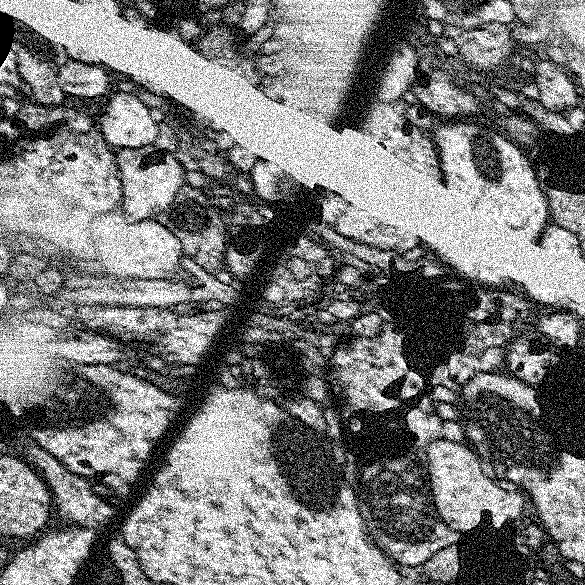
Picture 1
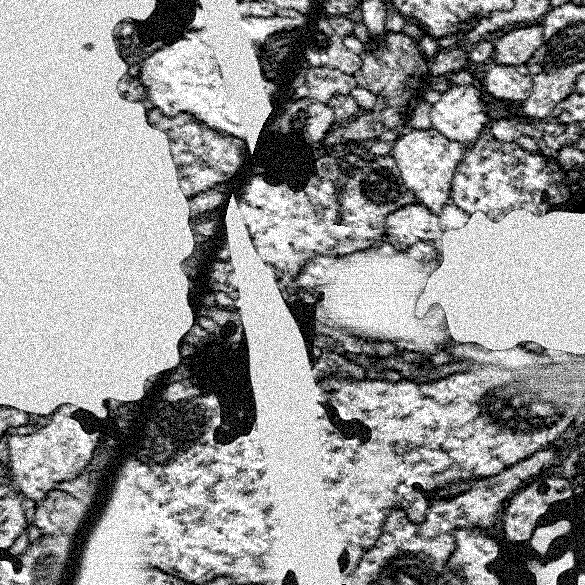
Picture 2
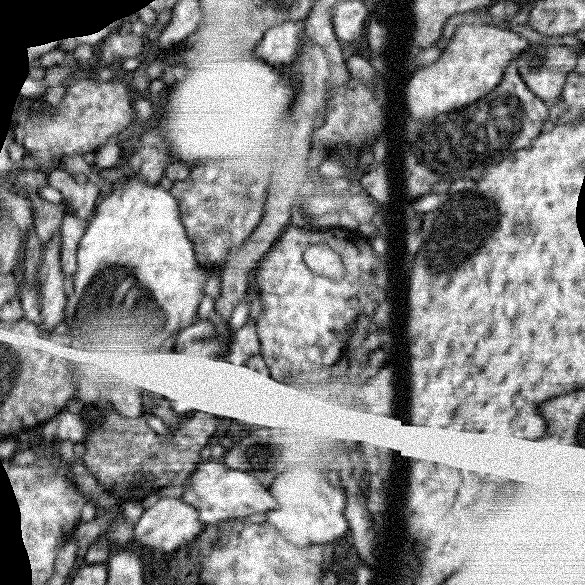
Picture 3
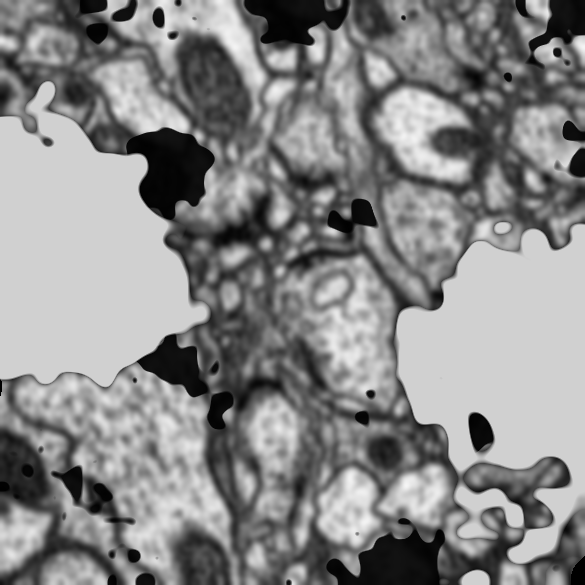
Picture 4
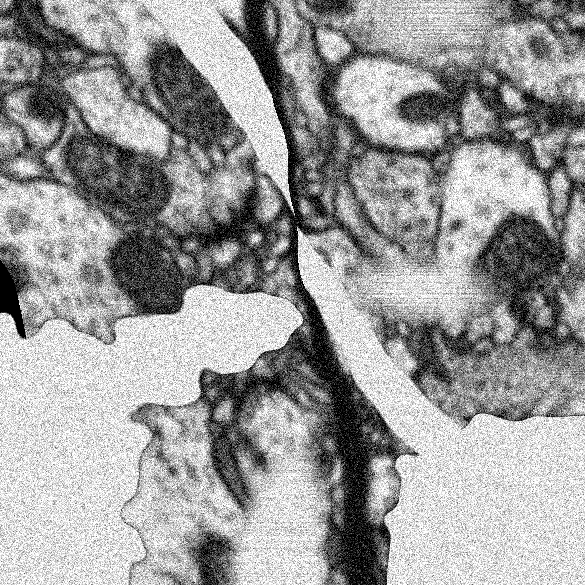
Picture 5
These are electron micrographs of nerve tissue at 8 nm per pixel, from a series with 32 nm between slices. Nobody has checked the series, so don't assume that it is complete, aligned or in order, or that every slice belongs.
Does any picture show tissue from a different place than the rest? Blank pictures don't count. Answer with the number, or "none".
none

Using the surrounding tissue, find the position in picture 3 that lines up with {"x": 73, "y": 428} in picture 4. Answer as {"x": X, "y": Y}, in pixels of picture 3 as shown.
{"x": 539, "y": 394}

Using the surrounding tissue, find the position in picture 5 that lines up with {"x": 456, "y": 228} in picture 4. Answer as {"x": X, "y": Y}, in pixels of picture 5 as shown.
{"x": 430, "y": 195}

